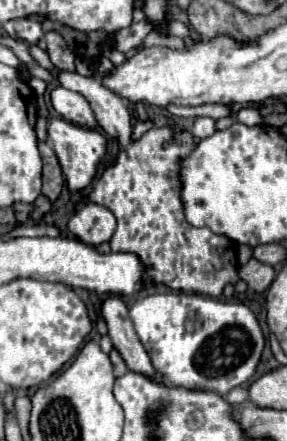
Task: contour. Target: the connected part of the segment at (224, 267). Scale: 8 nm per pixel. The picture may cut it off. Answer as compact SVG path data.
M60 72L58 74L60 84L66 90L78 92L82 94L94 114L98 124L102 126L102 130L118 140L118 156L116 162L112 166L106 166L106 170L102 172L102 176L94 182L90 194L86 194L86 202L92 204L100 204L106 206L118 220L118 228L110 240L112 252L134 252L140 256L140 260L144 262L144 266L148 266L148 278L146 282L158 282L158 284L166 284L174 290L182 290L182 292L196 292L196 294L208 294L208 296L220 296L222 288L230 282L236 284L238 282L238 260L236 260L236 244L232 240L228 240L226 236L218 236L208 228L194 228L186 222L184 212L182 212L182 202L180 202L180 158L188 156L192 152L194 146L194 138L190 132L182 132L182 134L174 134L170 128L152 128L150 132L146 132L140 140L132 140L132 116L130 110L126 106L126 102L116 96L114 92L110 92L106 86L102 86L100 80L96 78L86 78L80 74L72 74L72 72Z

